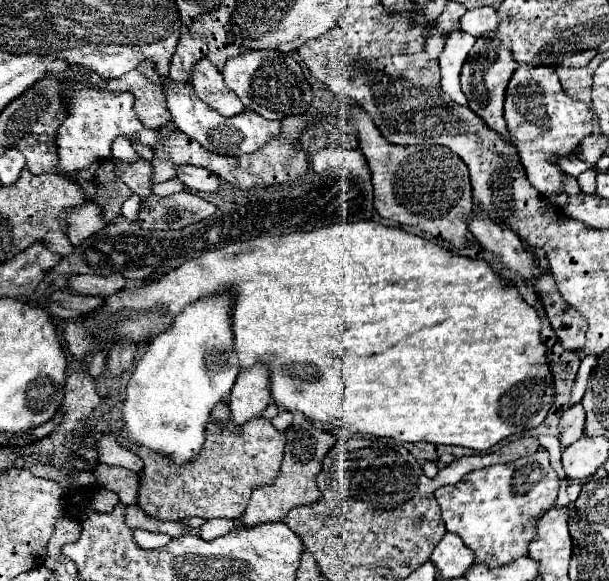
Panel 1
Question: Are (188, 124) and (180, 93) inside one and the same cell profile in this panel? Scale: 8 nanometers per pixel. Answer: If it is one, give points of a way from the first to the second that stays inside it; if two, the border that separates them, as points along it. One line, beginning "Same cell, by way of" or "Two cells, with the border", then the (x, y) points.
Same cell, by way of (182, 109)

